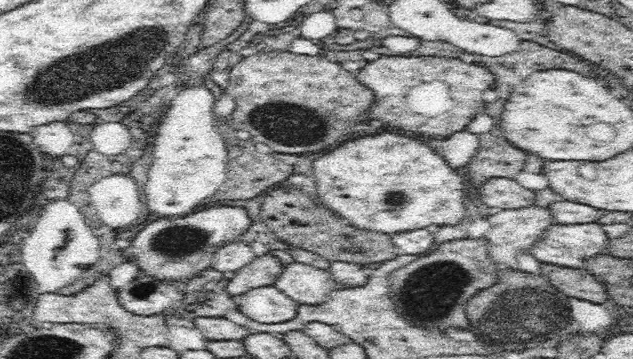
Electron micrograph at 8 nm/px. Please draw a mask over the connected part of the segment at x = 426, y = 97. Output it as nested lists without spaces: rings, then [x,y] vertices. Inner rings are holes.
[[[382,56],[366,64],[356,76],[362,84],[372,88],[376,102],[370,108],[372,118],[380,118],[390,128],[404,130],[410,134],[426,136],[452,136],[456,130],[464,130],[468,122],[484,110],[482,92],[492,88],[494,76],[482,66],[466,64],[458,58],[440,56]],[[422,114],[422,116],[404,116]],[[444,114],[444,116],[430,116]]]

